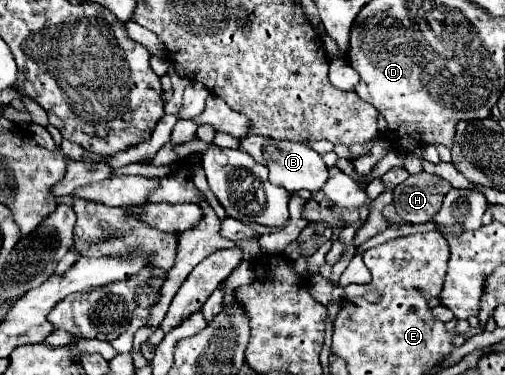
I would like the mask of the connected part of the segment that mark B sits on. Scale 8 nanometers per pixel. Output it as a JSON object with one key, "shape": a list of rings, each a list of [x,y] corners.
{"shape":[[[249,135],[240,141],[239,149],[253,157],[258,163],[265,165],[269,169],[269,179],[291,193],[299,189],[319,191],[329,177],[329,167],[325,165],[323,157],[315,149],[309,147],[309,141],[287,141],[287,139]]]}

